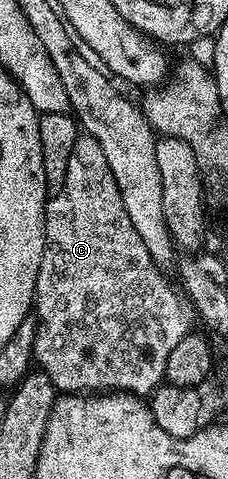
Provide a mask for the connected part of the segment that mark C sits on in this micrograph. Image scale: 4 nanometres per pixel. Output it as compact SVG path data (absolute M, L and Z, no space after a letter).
M82 134L78 140L75 139L70 146L70 153L66 155L66 178L61 181L58 193L49 197L46 206L46 245L44 246L44 258L40 262L40 274L36 278L36 290L34 291L33 315L36 317L35 342L33 359L41 371L48 374L48 378L53 382L55 389L62 394L98 394L103 390L110 392L129 392L143 398L149 397L150 393L163 383L166 366L168 364L168 354L172 352L176 342L184 338L192 331L192 308L187 297L165 276L163 269L152 258L148 252L140 234L132 226L131 218L124 208L121 200L121 192L117 188L116 178L113 177L112 170L109 169L108 161L104 156L100 143L96 138Z

